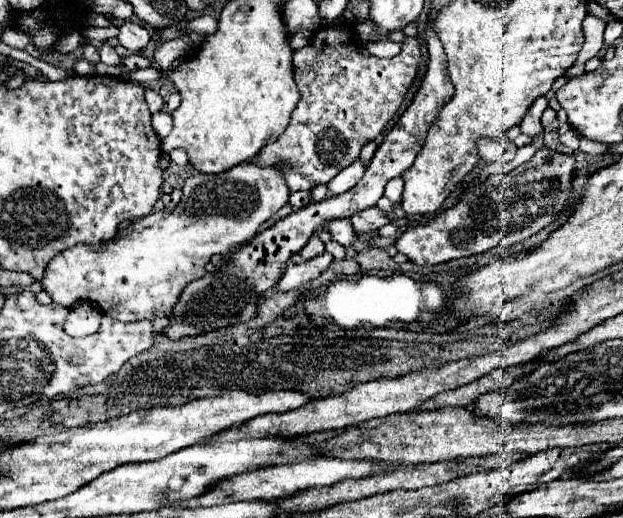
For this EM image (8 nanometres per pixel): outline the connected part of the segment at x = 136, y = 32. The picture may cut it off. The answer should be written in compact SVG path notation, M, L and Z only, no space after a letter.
M127 20L127 22L121 24L117 38L119 38L119 44L125 46L127 50L139 52L139 50L143 50L147 46L147 42L151 40L151 34L137 20Z

